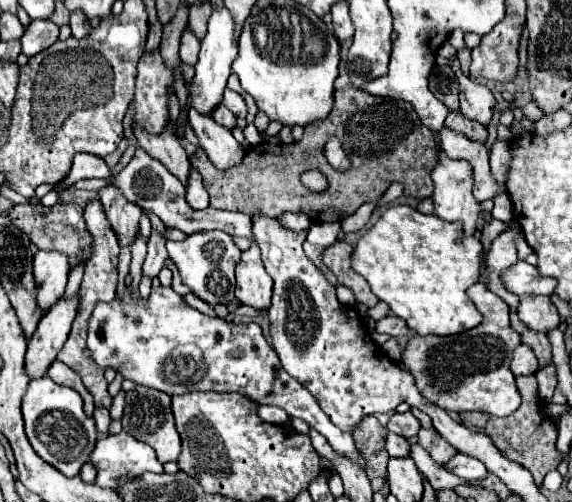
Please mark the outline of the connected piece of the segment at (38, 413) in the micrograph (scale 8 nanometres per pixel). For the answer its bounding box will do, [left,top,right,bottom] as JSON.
[22,376,96,476]

